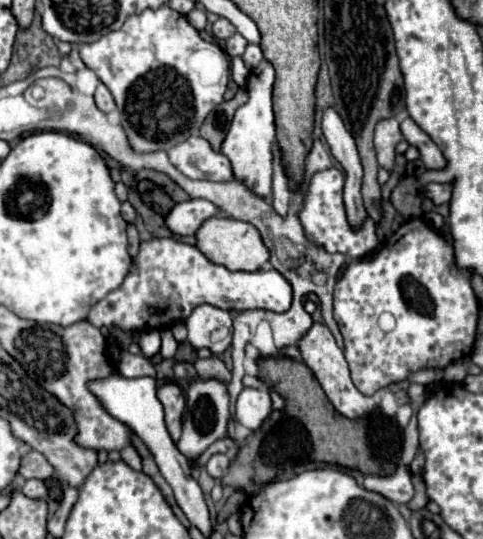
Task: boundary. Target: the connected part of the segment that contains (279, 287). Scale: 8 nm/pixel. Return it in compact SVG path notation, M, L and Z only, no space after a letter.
M151 237L147 241L141 241L139 253L133 257L133 267L129 269L125 283L109 293L103 301L99 301L87 321L95 325L97 329L101 327L119 327L123 331L143 331L143 329L165 329L171 327L177 321L185 321L191 311L197 305L209 303L219 309L235 309L235 311L245 311L245 309L269 309L269 311L287 311L291 307L293 299L293 289L289 281L275 269L269 271L229 271L223 265L211 263L197 247L181 243L173 237Z

